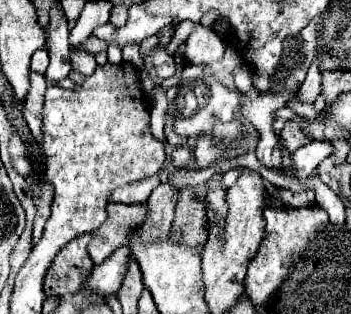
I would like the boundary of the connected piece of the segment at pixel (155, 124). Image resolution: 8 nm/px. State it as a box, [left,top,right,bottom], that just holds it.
[150,88,167,142]

